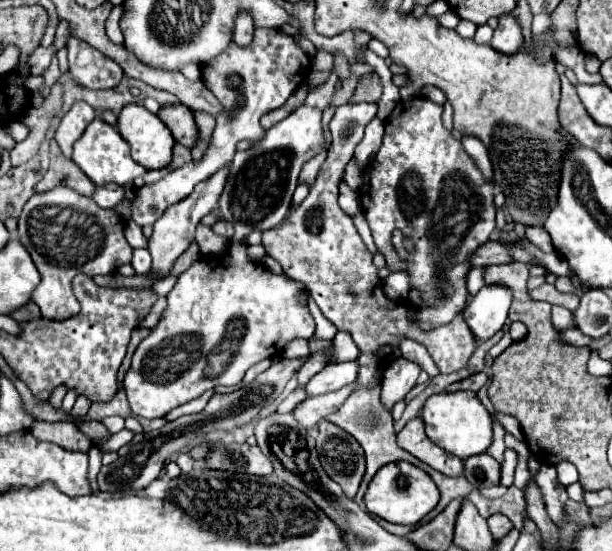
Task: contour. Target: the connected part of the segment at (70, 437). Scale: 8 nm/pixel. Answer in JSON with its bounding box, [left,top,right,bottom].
[29,422,93,454]

